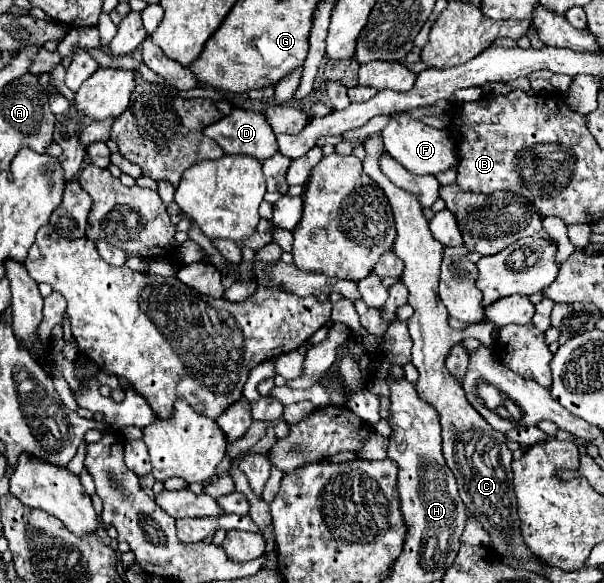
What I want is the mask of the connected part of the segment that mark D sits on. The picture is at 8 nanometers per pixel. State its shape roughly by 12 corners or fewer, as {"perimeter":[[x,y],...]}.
{"perimeter":[[234,108],[202,132],[226,154],[266,160],[274,130],[260,112]]}

